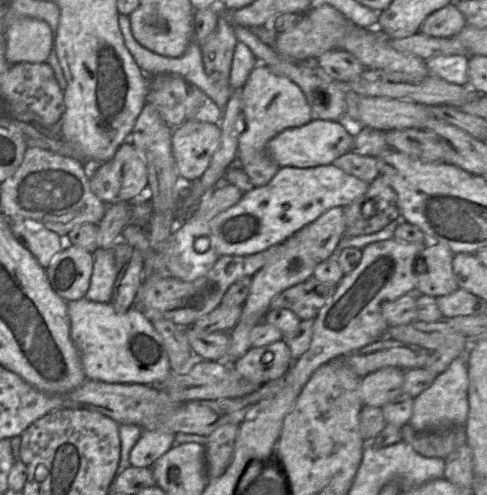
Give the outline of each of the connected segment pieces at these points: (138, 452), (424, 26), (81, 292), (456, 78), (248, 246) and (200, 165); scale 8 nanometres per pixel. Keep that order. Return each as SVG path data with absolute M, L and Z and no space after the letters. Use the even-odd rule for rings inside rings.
M143 430L142 436L130 452L130 466L152 467L157 459L175 445L174 438L173 433Z
M449 3L430 14L421 24L419 32L438 38L455 37L466 26L463 14L455 3Z
M69 245L52 258L45 270L55 293L70 302L85 297L90 286L93 265L92 253Z
M464 55L435 56L425 61L430 74L452 84L468 86L468 58Z
M335 164L308 168L280 167L267 185L255 187L244 193L237 204L219 213L210 221L212 245L220 256L251 255L264 251L283 242L330 208L349 205L364 195L369 185L370 183L345 173Z
M189 121L172 129L172 153L183 182L189 185L206 172L220 142L217 124Z

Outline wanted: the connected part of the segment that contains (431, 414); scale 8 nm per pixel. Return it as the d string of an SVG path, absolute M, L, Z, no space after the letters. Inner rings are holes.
M459 355L444 372L436 377L429 388L415 398L413 413L408 423L416 431L465 425L468 411L468 365L467 360Z

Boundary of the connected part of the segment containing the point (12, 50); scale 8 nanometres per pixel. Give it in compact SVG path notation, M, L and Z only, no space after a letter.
M17 18L5 30L4 54L10 65L45 63L52 49L49 25L34 18Z

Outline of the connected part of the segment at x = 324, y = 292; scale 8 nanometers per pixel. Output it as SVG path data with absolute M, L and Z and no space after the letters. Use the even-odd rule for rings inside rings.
M311 276L275 296L270 303L269 310L285 308L293 311L300 320L313 319L332 297L336 287L337 285Z

